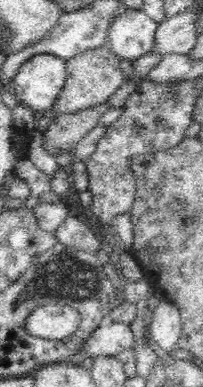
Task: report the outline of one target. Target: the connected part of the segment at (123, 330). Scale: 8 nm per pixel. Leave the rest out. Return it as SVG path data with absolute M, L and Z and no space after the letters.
M107 321L85 340L79 354L85 358L95 359L97 356L115 356L125 350L133 349L135 343L129 323Z

